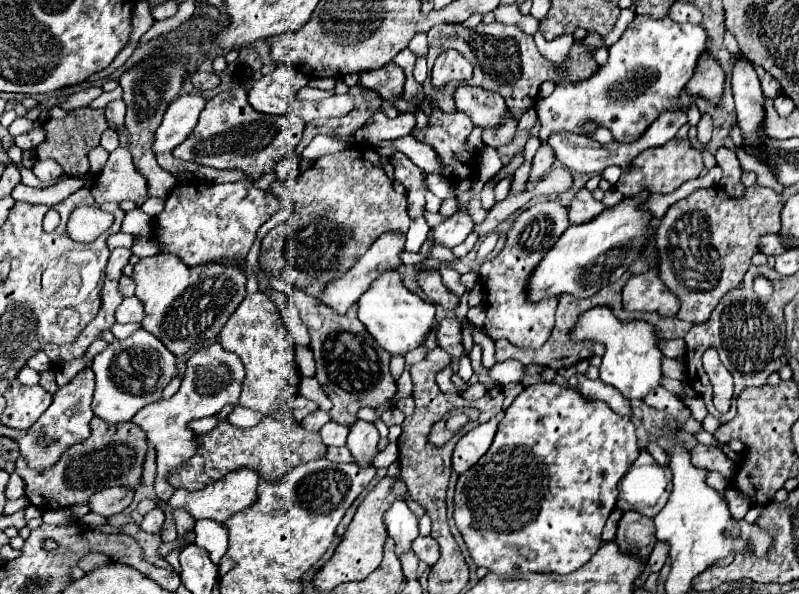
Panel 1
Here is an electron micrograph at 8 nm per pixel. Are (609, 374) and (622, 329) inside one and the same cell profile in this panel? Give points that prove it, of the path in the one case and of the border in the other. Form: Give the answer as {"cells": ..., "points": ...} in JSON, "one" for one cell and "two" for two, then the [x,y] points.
{"cells":"one","points":[[605,374]]}

